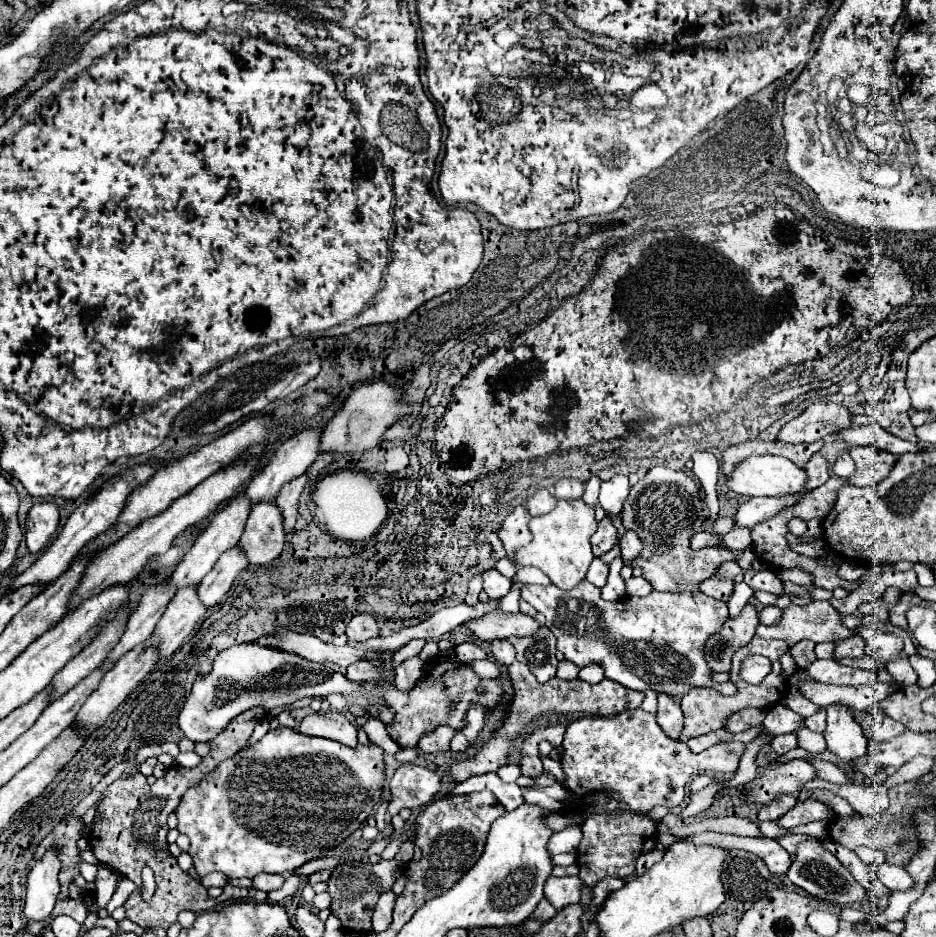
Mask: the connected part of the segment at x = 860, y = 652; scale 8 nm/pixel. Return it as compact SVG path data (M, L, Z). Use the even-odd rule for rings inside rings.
M860 635L838 639L834 643L834 659L840 661L844 657L848 657L848 659L864 657L864 639L860 639Z

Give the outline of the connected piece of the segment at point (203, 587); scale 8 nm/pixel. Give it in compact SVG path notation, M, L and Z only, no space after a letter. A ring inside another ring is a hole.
M238 547L226 551L218 563L214 565L214 569L202 579L202 583L198 585L198 599L204 603L204 607L210 611L216 605L222 603L224 595L230 591L234 579L248 567L248 561L244 559L242 551L238 551Z

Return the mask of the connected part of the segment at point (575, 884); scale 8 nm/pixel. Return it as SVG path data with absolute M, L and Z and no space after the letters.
M550 877L544 885L544 895L560 911L570 903L580 903L582 899L582 879L574 877Z

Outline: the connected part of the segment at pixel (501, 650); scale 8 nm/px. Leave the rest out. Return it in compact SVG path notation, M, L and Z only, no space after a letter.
M506 639L492 641L490 649L492 649L492 655L494 655L496 663L500 663L500 665L514 663L514 647L510 645L510 641L506 641Z

